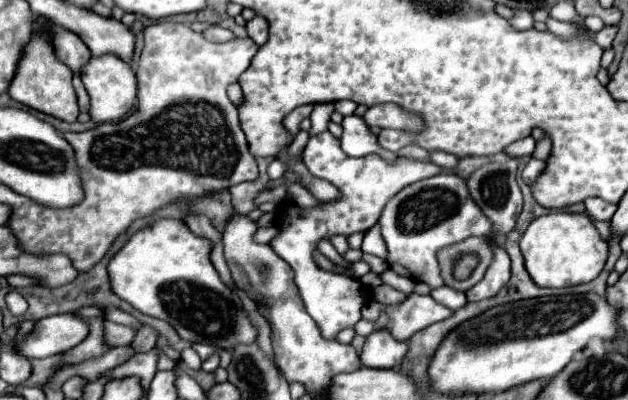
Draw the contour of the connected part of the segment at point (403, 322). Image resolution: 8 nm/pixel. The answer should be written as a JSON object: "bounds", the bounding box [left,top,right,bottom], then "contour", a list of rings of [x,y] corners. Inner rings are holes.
{"bounds":[363,293,453,341],"contour":[[[409,293],[405,301],[393,305],[381,305],[377,301],[369,301],[369,305],[365,305],[363,309],[363,319],[377,321],[381,313],[387,313],[387,317],[391,319],[387,329],[397,341],[407,341],[419,329],[425,329],[453,315],[451,309],[439,305],[433,297],[417,293]]]}

